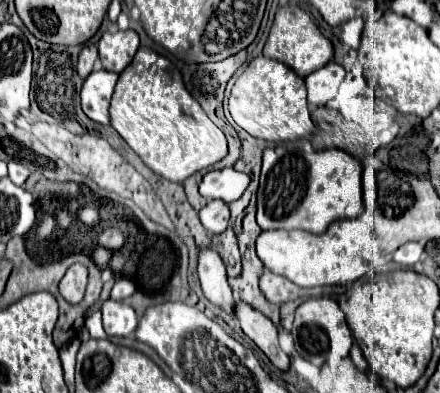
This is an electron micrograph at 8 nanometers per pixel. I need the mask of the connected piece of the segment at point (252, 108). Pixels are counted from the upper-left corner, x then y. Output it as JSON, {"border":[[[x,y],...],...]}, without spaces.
{"border":[[[256,56],[238,76],[228,98],[228,110],[242,130],[252,134],[254,138],[268,142],[298,140],[310,136],[314,130],[306,104],[304,78],[300,78],[286,64],[270,60],[266,56]]]}

